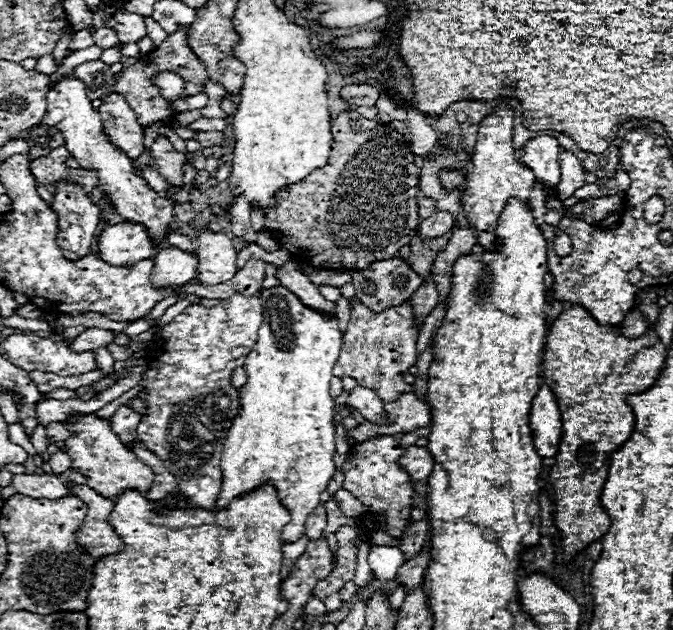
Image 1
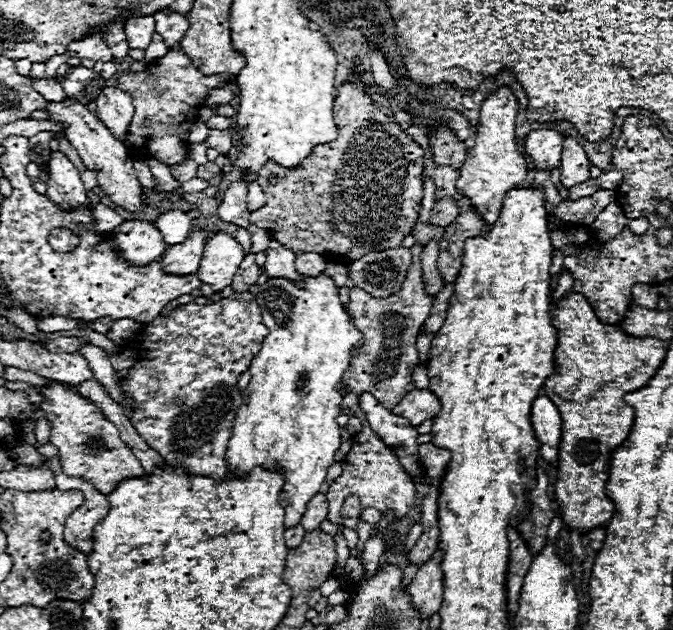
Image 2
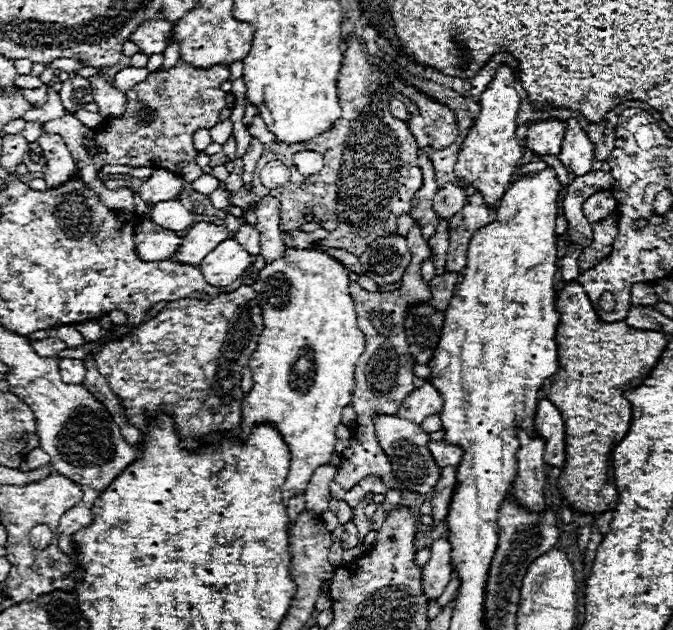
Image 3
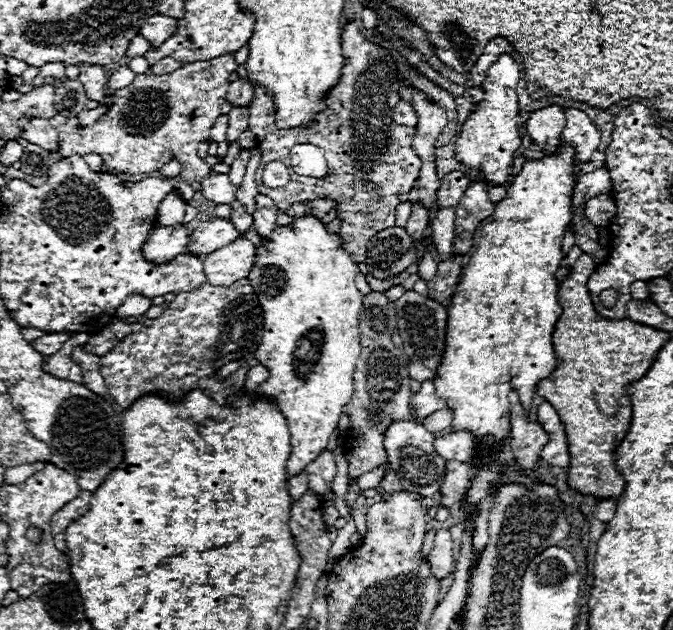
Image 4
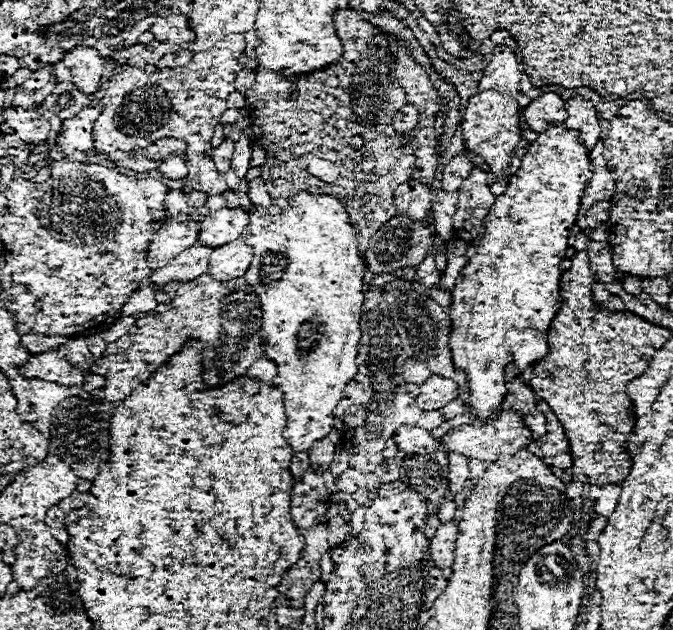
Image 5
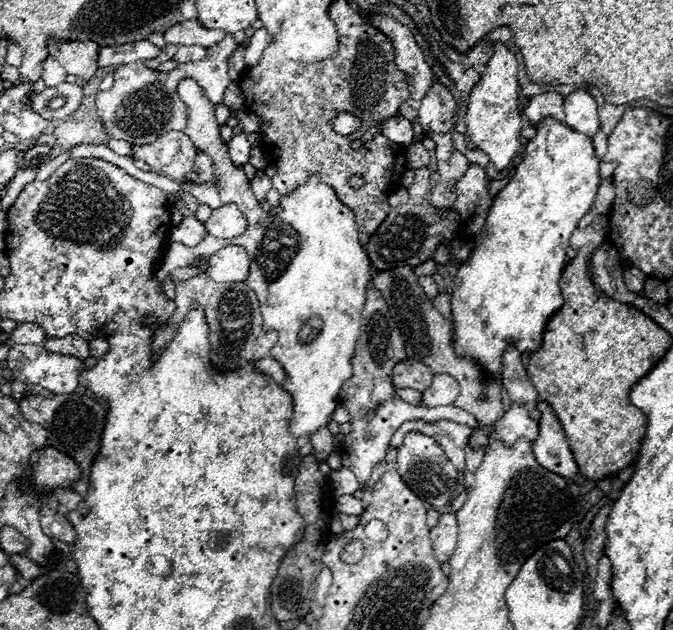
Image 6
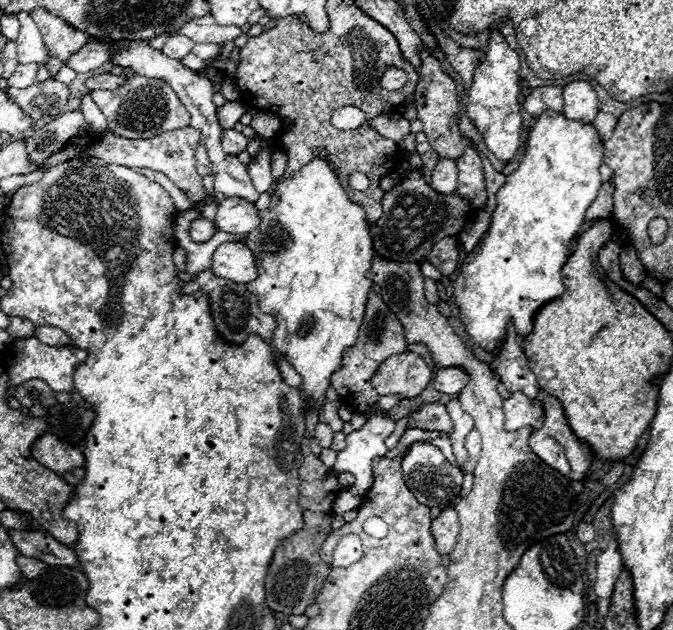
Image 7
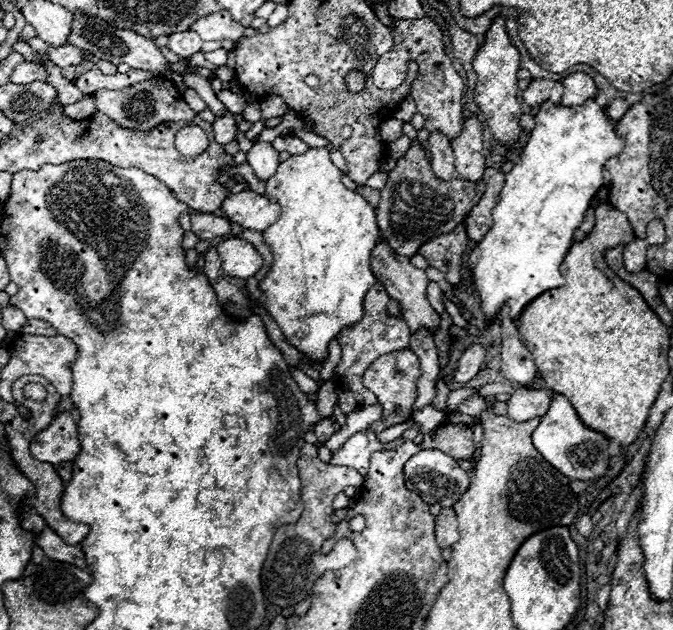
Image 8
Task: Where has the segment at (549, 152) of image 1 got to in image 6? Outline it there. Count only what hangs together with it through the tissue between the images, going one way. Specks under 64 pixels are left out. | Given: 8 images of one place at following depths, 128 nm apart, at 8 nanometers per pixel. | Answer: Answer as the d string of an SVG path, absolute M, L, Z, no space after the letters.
M546 92L532 96L528 106L524 108L524 114L530 118L532 124L538 124L546 116L554 116L556 120L564 120L564 108L562 108L564 98L558 92Z

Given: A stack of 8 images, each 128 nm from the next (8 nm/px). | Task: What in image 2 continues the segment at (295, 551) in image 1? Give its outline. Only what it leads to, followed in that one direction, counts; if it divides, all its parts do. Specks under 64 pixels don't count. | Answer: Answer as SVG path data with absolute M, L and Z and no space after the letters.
M298 524L294 528L284 528L284 540L286 540L286 546L288 548L296 548L298 542L302 542L302 538L304 538L302 524Z

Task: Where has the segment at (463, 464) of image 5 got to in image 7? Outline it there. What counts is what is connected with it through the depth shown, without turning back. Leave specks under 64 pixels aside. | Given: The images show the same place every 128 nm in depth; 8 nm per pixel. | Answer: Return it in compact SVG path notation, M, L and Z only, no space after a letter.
M440 402L426 404L420 412L410 416L408 420L410 428L422 428L422 430L440 430L440 432L452 432L452 420L446 412L446 406Z

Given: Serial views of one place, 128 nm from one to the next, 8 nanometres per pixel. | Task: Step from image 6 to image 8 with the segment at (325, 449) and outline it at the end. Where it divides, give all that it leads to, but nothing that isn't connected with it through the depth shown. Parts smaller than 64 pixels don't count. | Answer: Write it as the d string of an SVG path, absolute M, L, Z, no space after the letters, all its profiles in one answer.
M322 418L322 420L314 426L314 434L316 434L316 438L318 438L320 442L328 440L334 432L336 432L336 430L334 430L334 418Z

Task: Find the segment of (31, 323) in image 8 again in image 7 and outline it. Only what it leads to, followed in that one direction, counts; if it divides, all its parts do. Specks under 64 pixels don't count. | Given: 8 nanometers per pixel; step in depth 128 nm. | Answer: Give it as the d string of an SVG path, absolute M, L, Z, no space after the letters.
M38 326L34 332L36 332L34 336L38 336L38 340L48 344L48 346L66 346L66 344L72 344L72 340L62 330L58 330L54 326Z

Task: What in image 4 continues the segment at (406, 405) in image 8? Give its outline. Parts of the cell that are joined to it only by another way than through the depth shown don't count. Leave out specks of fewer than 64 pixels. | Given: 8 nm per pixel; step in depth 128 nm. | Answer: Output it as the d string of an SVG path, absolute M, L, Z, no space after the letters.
M410 362L408 374L410 374L412 380L418 380L418 382L424 382L424 380L430 380L430 378L436 376L436 374L434 374L430 368L426 368L422 362Z

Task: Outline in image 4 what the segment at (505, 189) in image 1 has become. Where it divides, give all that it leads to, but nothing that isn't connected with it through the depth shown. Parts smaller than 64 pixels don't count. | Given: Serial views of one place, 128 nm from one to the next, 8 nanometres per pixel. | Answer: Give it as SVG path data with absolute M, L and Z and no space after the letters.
M500 54L498 60L488 68L486 78L482 82L484 100L470 112L468 120L462 124L462 132L454 144L456 158L470 168L480 170L490 186L502 186L510 176L514 152L520 148L518 134L518 96L516 84L520 80L520 68L510 54Z

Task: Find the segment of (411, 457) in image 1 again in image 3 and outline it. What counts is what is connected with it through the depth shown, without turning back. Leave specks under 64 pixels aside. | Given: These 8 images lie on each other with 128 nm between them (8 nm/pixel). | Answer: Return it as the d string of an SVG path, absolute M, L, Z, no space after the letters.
M444 440L430 442L428 444L428 450L430 450L430 454L434 456L434 460L436 460L436 464L440 468L444 468L444 466L458 466L460 464L460 458L464 454L464 450L460 446L448 444Z

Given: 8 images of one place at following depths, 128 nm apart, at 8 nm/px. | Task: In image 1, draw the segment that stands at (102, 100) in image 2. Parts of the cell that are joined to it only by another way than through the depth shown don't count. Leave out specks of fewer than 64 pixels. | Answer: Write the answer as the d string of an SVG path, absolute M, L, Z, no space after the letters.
M108 94L98 108L98 114L104 122L104 132L108 134L110 142L128 158L138 158L144 152L142 126L136 122L130 104L122 96Z

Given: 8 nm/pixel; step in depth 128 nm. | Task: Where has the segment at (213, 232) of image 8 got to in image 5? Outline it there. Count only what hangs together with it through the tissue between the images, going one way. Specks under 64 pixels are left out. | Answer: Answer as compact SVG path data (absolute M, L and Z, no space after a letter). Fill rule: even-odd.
M184 220L184 222L166 222L162 230L154 236L148 246L148 268L160 270L168 260L176 254L186 250L188 246L198 242L198 222ZM142 278L142 286L130 294L130 298L126 300L126 304L122 306L122 314L132 314L132 312L150 312L156 308L156 300L154 300L154 282L150 282L150 278Z

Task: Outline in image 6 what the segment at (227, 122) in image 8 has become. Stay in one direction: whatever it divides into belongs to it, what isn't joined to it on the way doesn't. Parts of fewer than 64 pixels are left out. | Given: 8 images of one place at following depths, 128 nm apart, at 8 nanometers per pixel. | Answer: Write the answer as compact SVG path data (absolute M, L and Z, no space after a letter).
M236 134L236 136L232 136L232 140L228 142L228 156L230 156L230 160L232 160L236 166L242 166L242 164L248 162L250 150L252 150L252 146L250 146L246 134Z

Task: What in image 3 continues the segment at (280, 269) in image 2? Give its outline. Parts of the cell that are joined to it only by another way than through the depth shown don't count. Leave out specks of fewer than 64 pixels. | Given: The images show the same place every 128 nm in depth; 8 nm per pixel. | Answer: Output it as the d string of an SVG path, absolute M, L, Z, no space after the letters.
M274 196L260 198L254 206L256 212L256 230L260 232L260 248L266 262L284 256L284 240L280 232L280 202Z

